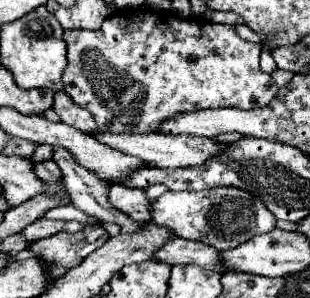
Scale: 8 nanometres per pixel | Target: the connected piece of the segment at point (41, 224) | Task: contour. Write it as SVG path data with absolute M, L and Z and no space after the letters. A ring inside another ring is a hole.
M42 218L42 220L38 220L38 222L30 224L30 226L26 226L26 228L22 230L22 234L26 236L26 240L36 242L36 240L54 236L54 234L58 234L58 232L62 232L62 230L64 230L64 220L46 220L46 218Z

